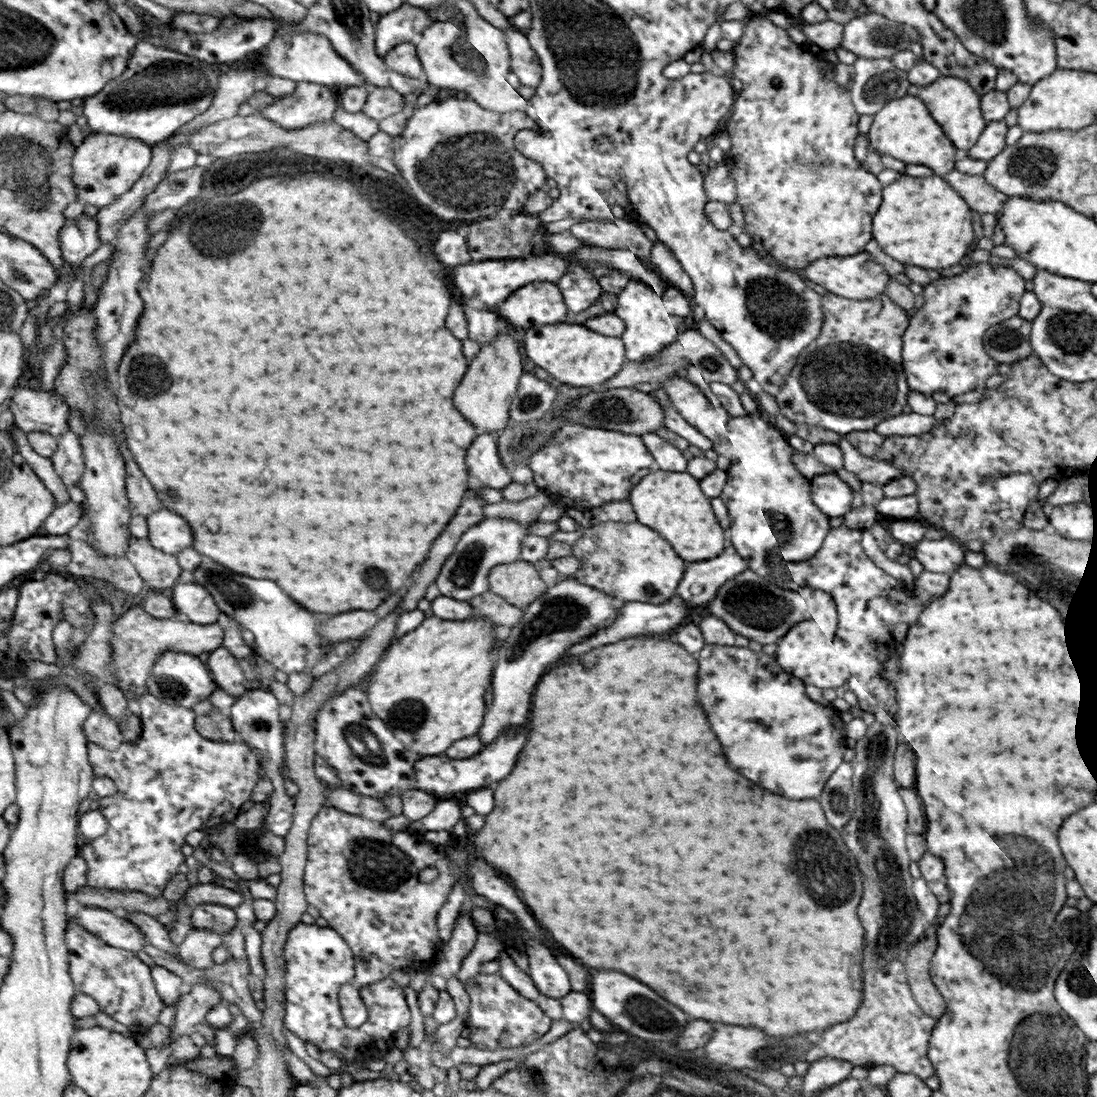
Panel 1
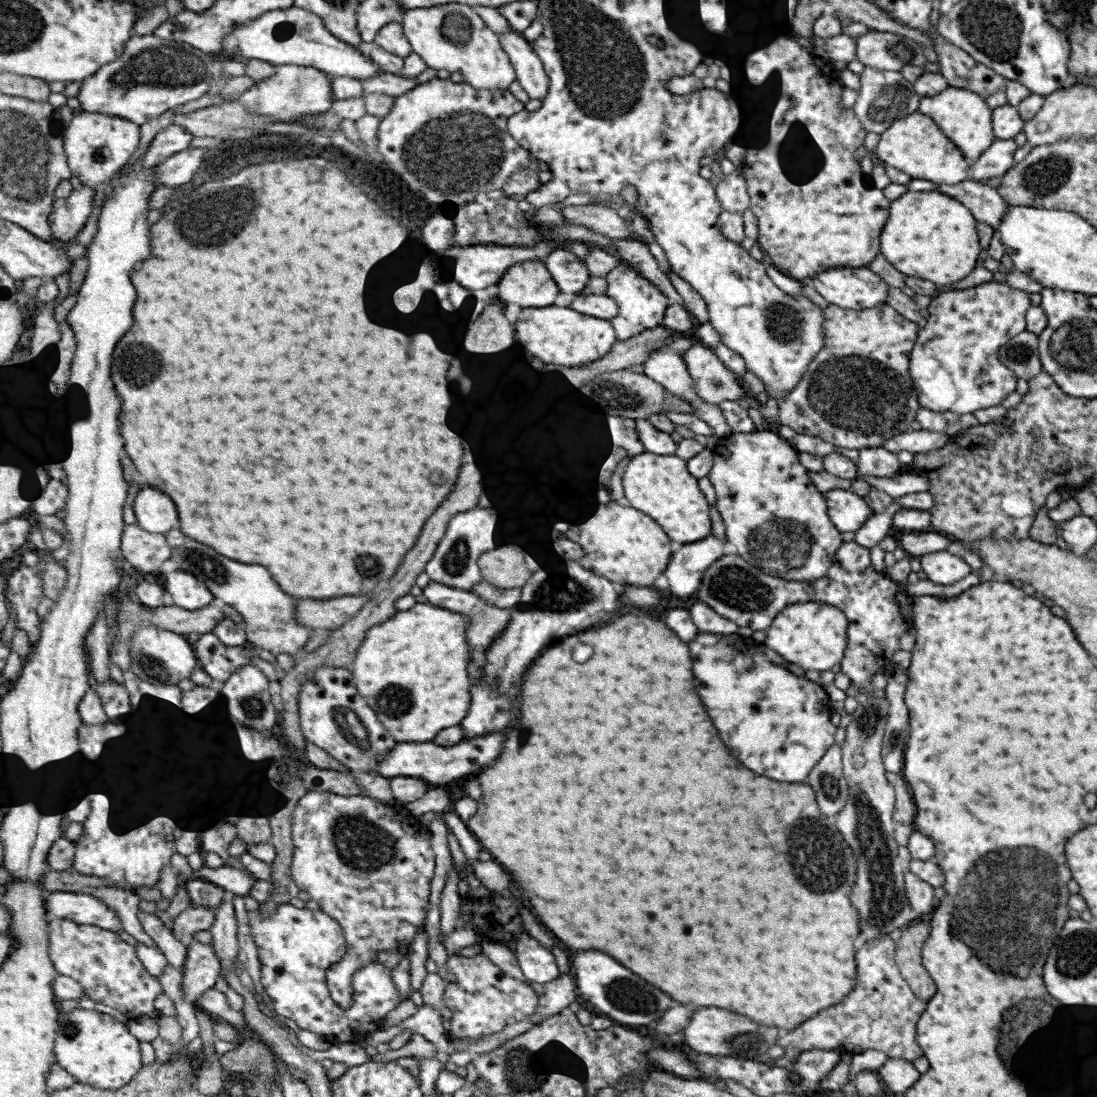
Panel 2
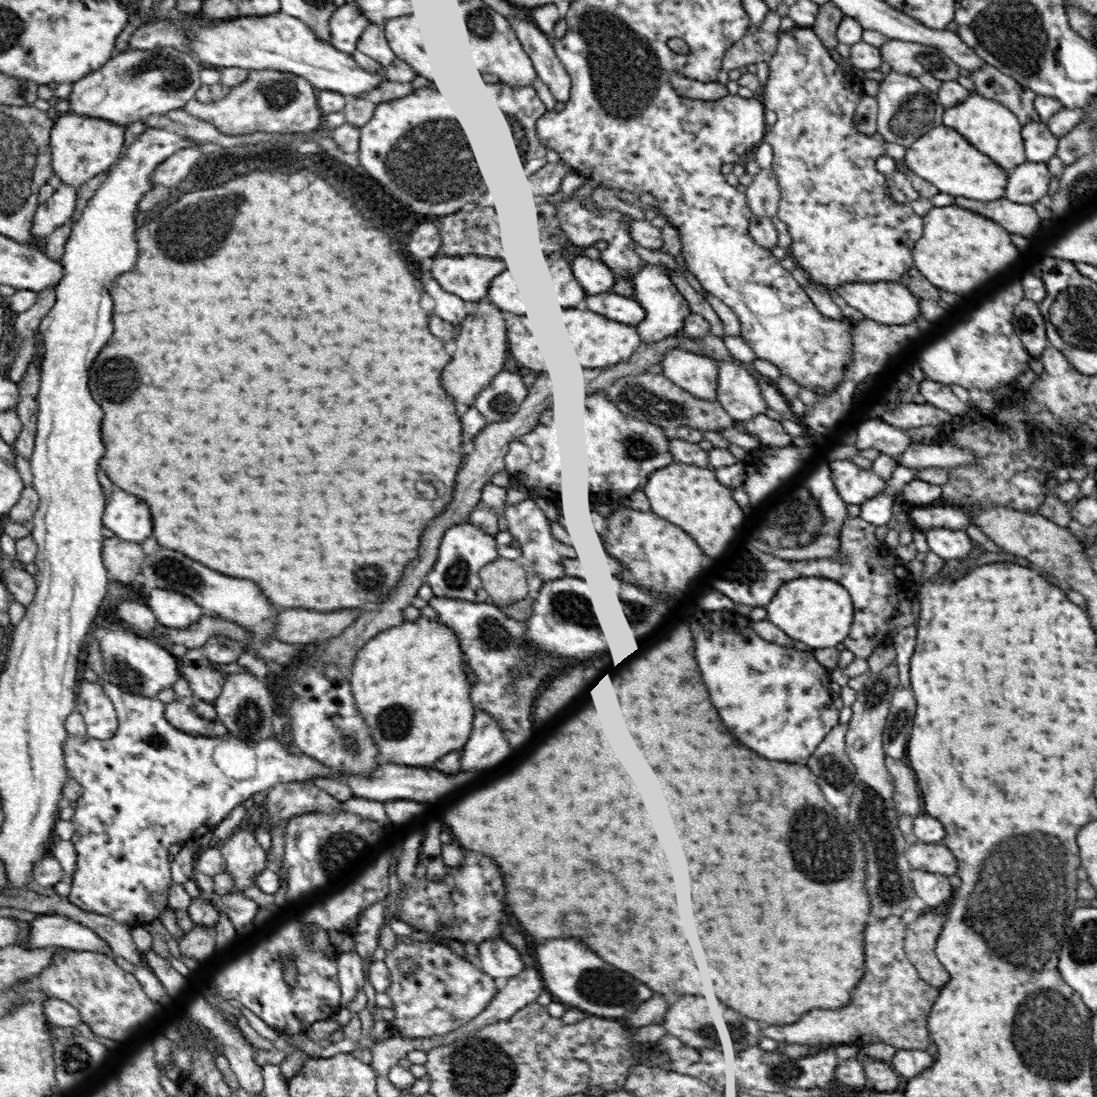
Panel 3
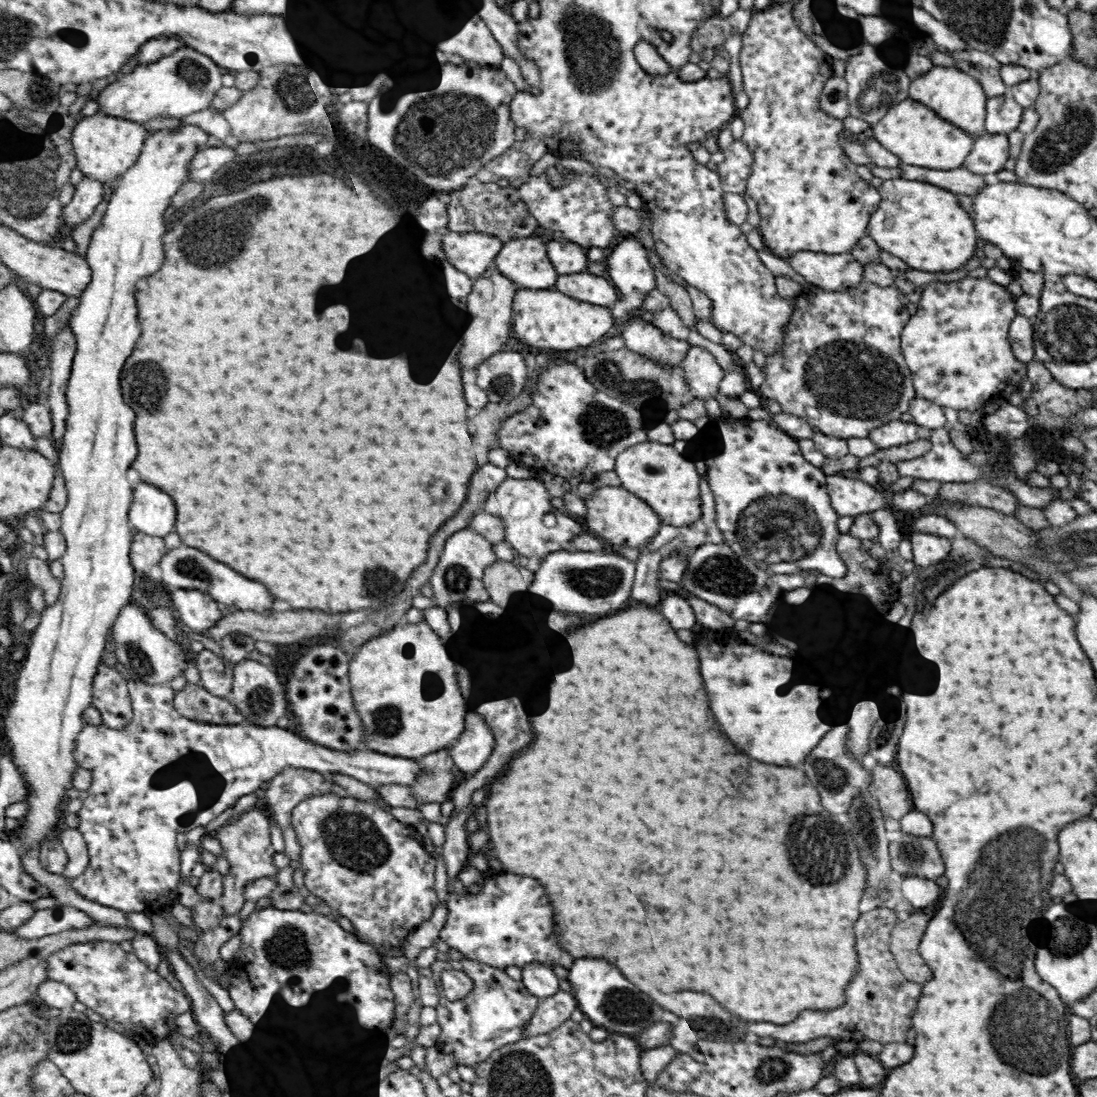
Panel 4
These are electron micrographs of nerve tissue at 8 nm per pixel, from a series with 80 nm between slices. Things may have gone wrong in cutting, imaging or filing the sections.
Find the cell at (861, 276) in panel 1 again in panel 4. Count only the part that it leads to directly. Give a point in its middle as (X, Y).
(832, 272)

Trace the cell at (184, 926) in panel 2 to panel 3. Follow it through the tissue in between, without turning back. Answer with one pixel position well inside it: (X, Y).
(202, 944)

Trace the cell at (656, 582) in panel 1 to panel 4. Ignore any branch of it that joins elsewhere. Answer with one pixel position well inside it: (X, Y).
(612, 514)

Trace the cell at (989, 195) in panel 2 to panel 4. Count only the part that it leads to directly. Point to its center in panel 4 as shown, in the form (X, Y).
(956, 181)

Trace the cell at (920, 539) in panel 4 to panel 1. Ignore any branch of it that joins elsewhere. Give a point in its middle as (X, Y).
(938, 556)

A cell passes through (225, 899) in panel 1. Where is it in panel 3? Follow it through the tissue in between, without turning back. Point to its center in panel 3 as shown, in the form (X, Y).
(241, 910)

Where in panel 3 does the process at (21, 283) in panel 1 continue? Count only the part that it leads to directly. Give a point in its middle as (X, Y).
(5, 261)

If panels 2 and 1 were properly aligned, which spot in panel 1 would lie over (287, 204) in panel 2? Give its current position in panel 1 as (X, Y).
(297, 220)

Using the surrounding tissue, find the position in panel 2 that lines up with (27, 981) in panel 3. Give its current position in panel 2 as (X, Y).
(28, 956)

